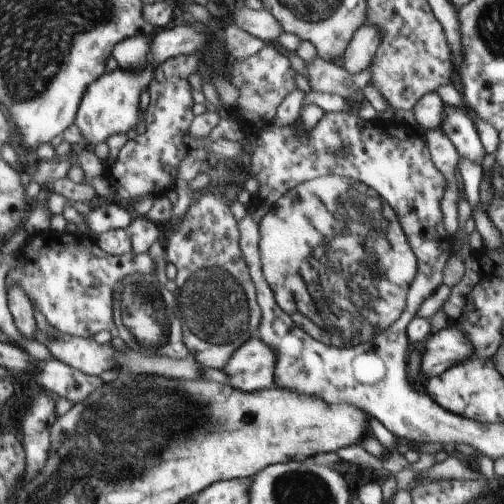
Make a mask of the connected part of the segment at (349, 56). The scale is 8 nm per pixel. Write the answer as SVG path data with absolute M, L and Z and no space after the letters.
M372 24L360 26L347 52L344 53L343 66L350 74L358 74L366 70L378 50L380 42L382 42L382 32L376 26L372 26Z

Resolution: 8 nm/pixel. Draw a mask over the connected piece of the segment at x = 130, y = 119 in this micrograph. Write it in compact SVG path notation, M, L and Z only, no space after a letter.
M151 59L142 72L128 72L118 67L105 76L99 78L93 85L90 85L89 92L86 93L82 101L81 109L78 113L77 126L79 127L86 145L102 144L108 138L120 134L120 132L130 132L140 123L140 96L143 92L151 92L150 86L156 78L156 70Z

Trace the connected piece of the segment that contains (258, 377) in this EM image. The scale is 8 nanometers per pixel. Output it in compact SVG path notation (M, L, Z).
M254 336L234 354L224 371L230 376L230 385L238 390L264 390L278 384L278 354L262 338Z

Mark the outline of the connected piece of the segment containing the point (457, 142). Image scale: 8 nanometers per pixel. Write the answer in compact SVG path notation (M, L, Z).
M446 105L444 110L441 131L450 138L459 156L481 165L487 152L475 130L474 120L456 107Z

